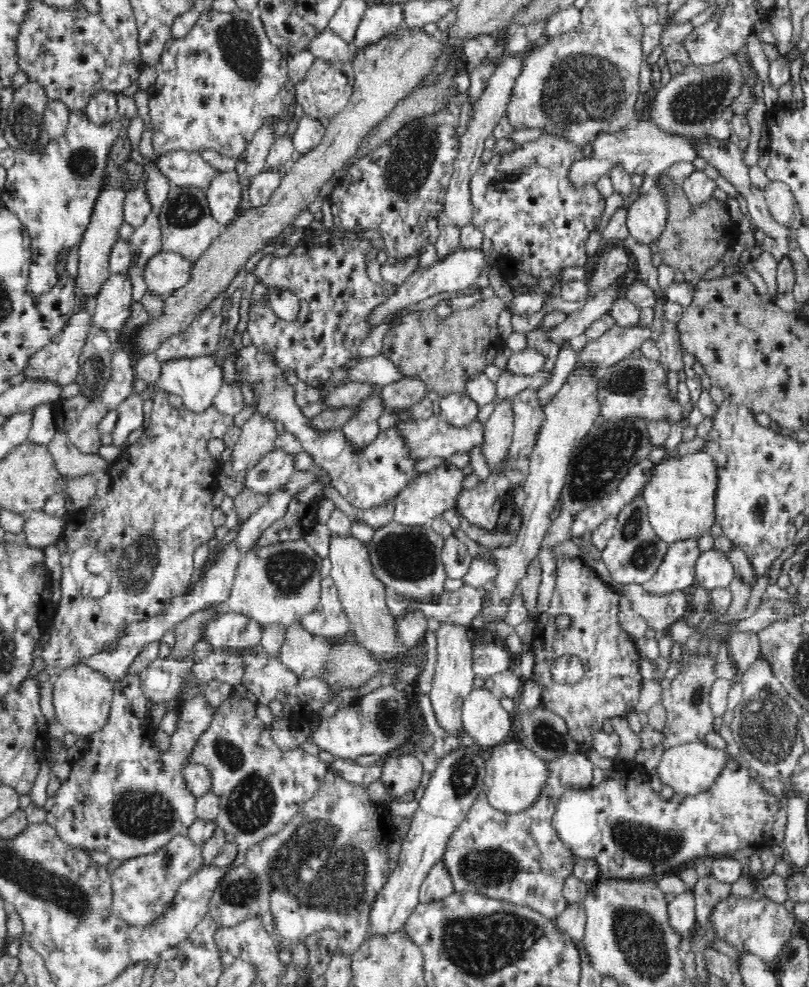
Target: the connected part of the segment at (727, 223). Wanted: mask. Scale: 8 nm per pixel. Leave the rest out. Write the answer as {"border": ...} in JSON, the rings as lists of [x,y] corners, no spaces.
{"border":[[[670,176],[659,178],[654,189],[665,194],[667,221],[653,249],[660,254],[662,262],[683,273],[684,281],[696,285],[708,269],[720,264],[724,254],[736,242],[738,225],[731,219],[726,203],[716,200],[714,195],[703,203],[692,203],[683,185]]]}

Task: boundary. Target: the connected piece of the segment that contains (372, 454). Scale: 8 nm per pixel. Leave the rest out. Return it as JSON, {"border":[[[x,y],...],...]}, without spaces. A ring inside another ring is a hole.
{"border":[[[228,336],[219,338],[219,342],[225,346],[225,353],[219,364],[223,384],[250,386],[256,399],[256,411],[274,423],[281,422],[286,431],[295,434],[301,441],[302,450],[309,453],[313,463],[328,474],[332,488],[353,506],[368,510],[375,505],[386,505],[398,496],[408,482],[420,474],[414,469],[416,460],[407,456],[407,450],[395,431],[395,426],[380,430],[372,444],[360,454],[353,454],[341,429],[318,429],[312,425],[312,419],[302,414],[302,406],[296,401],[296,387],[288,382],[289,372],[278,365],[276,357],[270,351],[264,351],[252,343],[242,348],[234,348]]]}

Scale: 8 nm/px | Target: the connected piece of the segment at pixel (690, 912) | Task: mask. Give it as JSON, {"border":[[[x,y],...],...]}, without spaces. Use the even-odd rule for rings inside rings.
{"border":[[[692,889],[676,895],[667,904],[667,924],[680,938],[690,936],[695,922],[695,898]]]}

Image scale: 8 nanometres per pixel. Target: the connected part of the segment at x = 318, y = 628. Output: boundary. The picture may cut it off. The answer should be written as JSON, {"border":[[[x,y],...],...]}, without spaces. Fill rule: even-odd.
{"border":[[[331,576],[321,582],[321,598],[318,606],[310,614],[302,616],[300,623],[315,636],[324,636],[327,640],[340,640],[350,634],[347,629],[343,606],[339,600],[334,602],[335,582]]]}

